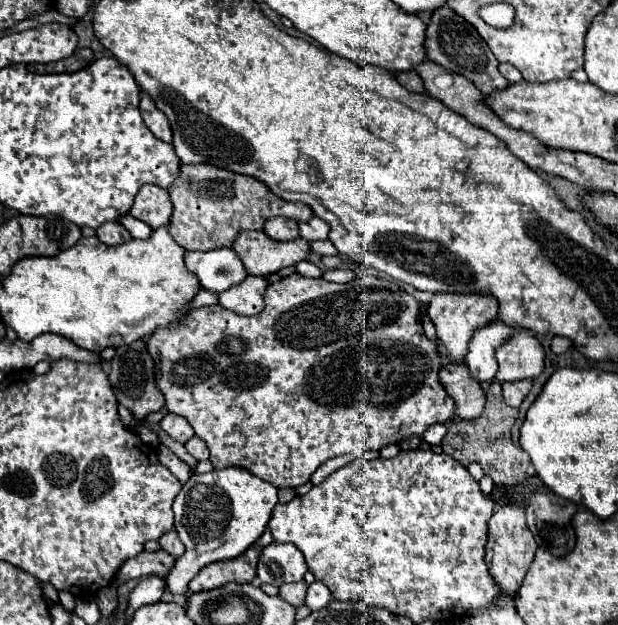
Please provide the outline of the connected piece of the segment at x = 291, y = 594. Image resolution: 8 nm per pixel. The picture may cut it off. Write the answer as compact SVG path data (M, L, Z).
M297 581L297 583L289 583L289 585L283 585L279 589L281 597L287 601L287 603L293 603L293 607L301 607L305 603L305 593L307 593L307 583L305 581Z

